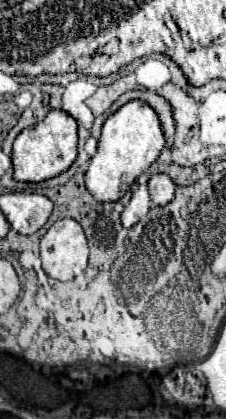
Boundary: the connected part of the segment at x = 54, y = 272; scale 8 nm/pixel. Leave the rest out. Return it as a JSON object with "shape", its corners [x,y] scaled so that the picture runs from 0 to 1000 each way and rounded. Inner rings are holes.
{"shape":[[[283,518],[177,570],[177,623],[212,661],[310,671],[381,642],[389,575],[345,527]]]}

